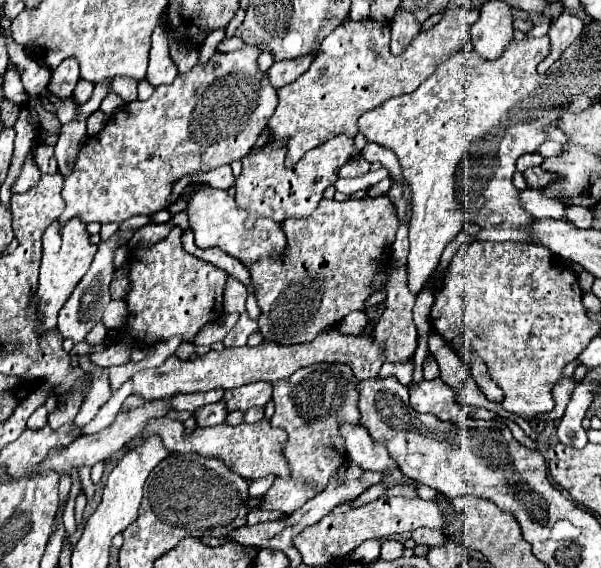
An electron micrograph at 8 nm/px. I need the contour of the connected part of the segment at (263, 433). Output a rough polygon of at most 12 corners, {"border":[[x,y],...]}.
{"border":[[266,418],[194,428],[148,420],[128,450],[160,436],[168,450],[218,458],[248,480],[288,476],[286,432]]}

